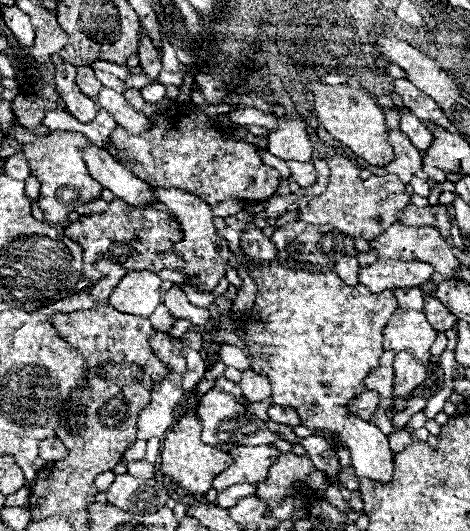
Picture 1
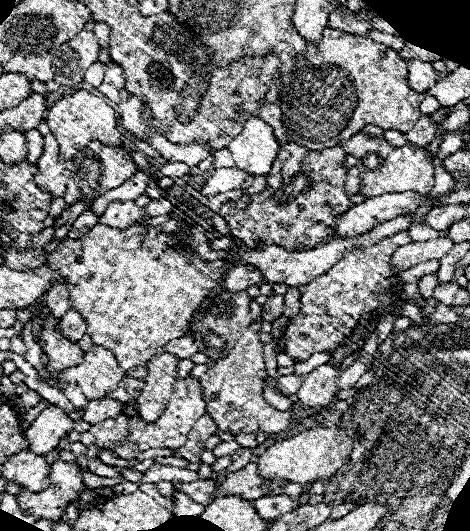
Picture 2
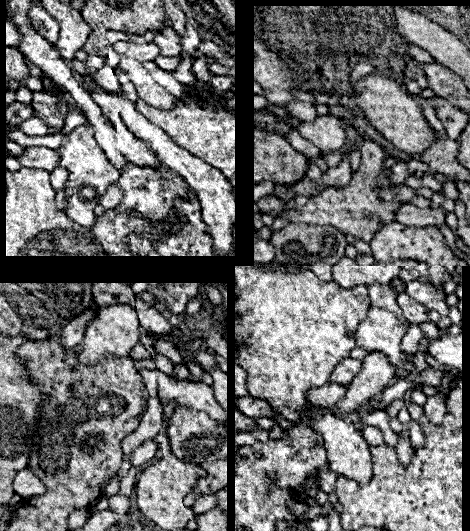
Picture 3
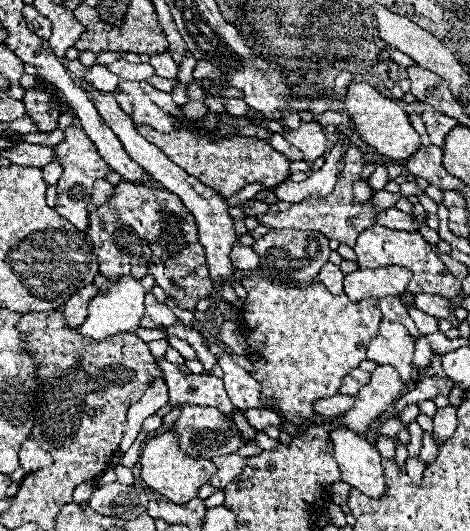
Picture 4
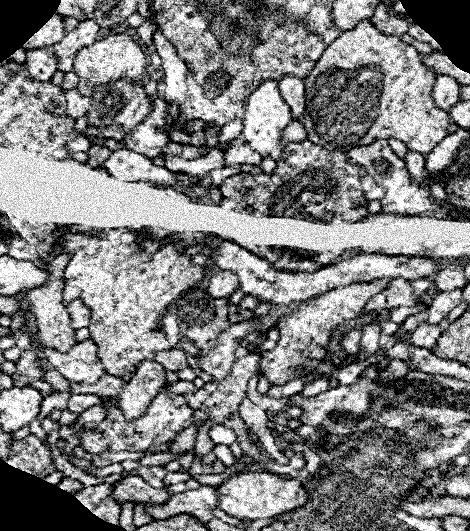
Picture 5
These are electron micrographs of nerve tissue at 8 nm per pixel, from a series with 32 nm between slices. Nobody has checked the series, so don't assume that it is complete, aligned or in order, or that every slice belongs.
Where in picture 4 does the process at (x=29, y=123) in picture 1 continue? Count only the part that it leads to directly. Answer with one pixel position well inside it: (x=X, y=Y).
(x=42, y=108)

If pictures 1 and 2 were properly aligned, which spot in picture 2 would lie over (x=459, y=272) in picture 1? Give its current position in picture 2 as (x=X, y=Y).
(x=131, y=446)

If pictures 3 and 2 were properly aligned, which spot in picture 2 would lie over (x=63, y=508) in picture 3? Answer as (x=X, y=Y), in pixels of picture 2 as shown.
(x=116, y=22)

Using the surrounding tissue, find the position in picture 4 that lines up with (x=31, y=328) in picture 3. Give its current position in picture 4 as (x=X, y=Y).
(x=37, y=300)

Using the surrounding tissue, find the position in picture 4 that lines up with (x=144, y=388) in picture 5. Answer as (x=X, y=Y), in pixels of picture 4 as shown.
(x=372, y=282)

